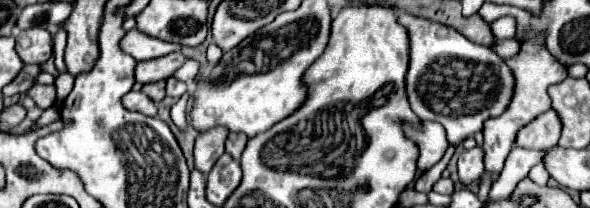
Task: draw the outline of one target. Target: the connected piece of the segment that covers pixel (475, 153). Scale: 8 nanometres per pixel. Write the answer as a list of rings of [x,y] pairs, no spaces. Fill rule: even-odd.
[[[475,146],[471,150],[463,150],[457,164],[459,164],[459,178],[463,184],[477,180],[483,174],[483,148]]]

